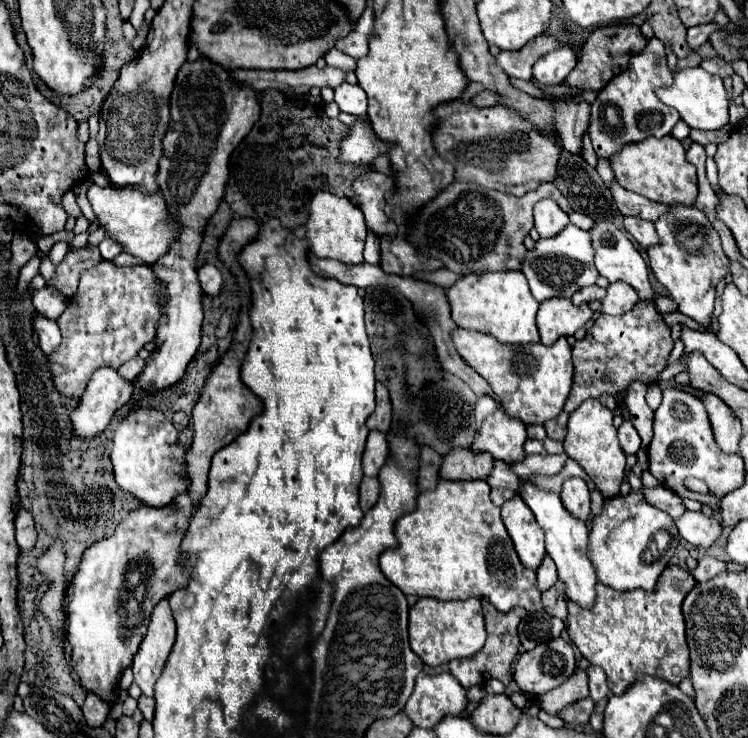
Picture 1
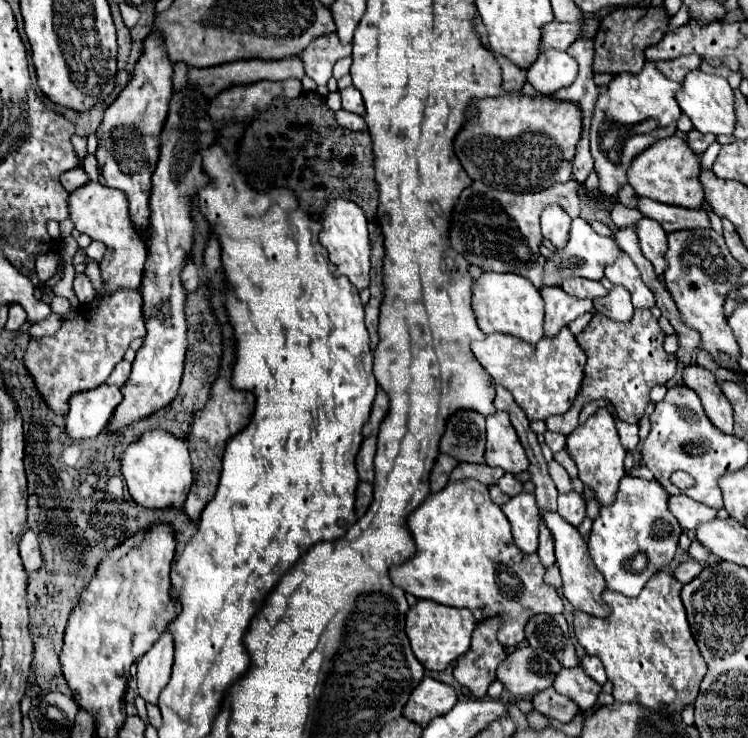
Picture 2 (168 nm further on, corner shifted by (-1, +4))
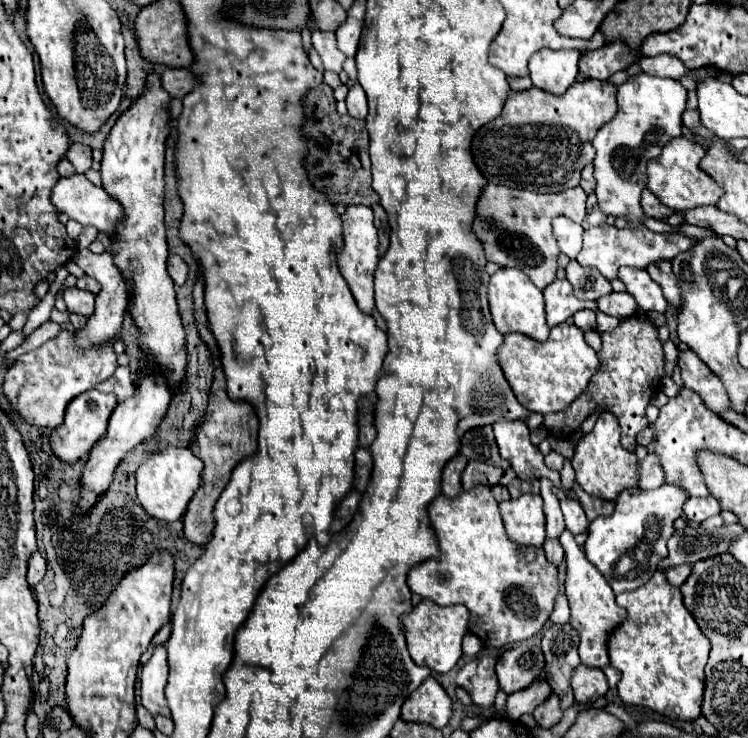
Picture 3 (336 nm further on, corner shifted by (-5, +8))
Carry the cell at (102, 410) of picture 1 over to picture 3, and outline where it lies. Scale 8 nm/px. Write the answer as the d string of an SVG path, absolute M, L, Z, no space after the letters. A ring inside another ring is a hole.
M87 390L79 396L75 396L65 410L65 422L61 426L57 426L51 432L49 444L53 454L65 462L65 464L73 464L77 460L85 460L87 454L93 450L93 446L105 438L107 434L107 420L113 414L113 408L117 406L117 400L113 400L113 396L107 396L99 390Z

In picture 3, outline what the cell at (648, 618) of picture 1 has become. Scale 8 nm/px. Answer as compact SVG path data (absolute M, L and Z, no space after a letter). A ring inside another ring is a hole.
M655 572L641 588L619 594L617 602L627 610L627 620L611 632L609 658L611 666L621 670L617 684L621 700L671 720L693 722L699 718L705 690L703 668L711 644L683 606L679 588L669 586L663 572Z

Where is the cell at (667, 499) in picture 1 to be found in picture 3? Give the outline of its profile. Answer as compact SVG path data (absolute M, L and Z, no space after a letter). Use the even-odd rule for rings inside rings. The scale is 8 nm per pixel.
M705 496L705 498L689 498L683 512L687 514L687 518L691 522L701 524L703 520L719 514L721 508L719 508L719 504L717 504L717 500L713 496Z

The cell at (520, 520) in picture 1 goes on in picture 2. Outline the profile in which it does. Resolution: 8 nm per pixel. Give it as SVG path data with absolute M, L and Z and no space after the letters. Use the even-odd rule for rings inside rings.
M521 492L501 506L507 520L511 522L511 532L515 544L525 554L535 554L539 546L539 508L535 496Z

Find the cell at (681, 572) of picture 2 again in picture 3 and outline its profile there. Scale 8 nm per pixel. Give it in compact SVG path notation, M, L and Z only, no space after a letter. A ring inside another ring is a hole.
M681 564L681 566L673 566L673 568L669 568L669 570L665 572L665 578L667 578L667 582L669 582L669 584L673 584L673 586L677 586L677 588L679 588L679 586L687 580L689 572L691 572L691 566Z

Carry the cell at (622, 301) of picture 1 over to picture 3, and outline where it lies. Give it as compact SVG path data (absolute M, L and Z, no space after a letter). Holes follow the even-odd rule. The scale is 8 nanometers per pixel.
M613 292L613 294L597 300L597 306L605 314L621 318L621 316L633 316L637 304L631 296L627 296L627 292Z

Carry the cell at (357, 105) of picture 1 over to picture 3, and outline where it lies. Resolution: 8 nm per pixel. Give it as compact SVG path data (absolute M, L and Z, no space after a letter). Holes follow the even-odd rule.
M359 84L349 90L345 102L347 102L349 116L359 118L359 120L363 120L367 116L367 96L365 96L365 92L363 92L363 88Z

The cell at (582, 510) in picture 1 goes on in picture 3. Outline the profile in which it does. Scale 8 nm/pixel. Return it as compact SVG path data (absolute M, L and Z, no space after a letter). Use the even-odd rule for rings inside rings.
M571 498L561 500L561 510L563 510L563 516L565 516L565 528L571 534L587 532L589 520L587 520L587 516L585 516L585 512L583 512L583 508L577 500L571 500Z

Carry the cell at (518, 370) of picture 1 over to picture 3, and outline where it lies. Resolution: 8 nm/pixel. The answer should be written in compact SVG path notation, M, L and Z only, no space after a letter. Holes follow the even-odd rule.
M557 324L545 342L527 338L525 334L505 336L499 348L499 360L517 400L529 410L539 414L551 414L565 410L589 384L591 376L599 368L595 350L583 340L583 332L575 324Z

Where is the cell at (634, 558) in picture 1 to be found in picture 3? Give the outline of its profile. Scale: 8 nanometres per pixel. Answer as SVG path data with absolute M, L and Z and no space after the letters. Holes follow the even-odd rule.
M663 484L657 490L625 490L617 498L613 516L597 518L589 524L585 554L605 576L615 594L635 590L653 576L657 562L667 556L665 544L673 534L673 522L681 516L687 498L687 492L673 484Z

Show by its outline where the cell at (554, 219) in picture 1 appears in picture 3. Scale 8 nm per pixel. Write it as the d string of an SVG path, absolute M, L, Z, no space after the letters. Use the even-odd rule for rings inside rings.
M563 216L563 218L553 220L553 232L557 236L561 252L573 260L581 250L581 234L583 234L581 224L575 224Z

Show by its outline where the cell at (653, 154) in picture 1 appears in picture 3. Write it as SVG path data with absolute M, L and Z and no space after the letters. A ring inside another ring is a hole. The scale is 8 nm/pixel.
M683 136L677 140L671 140L663 148L661 160L655 160L653 164L649 164L647 188L671 210L691 210L697 206L717 204L717 200L723 196L723 188L717 186L717 182L699 168L699 158L703 158L703 156L705 156L703 146L691 142Z

